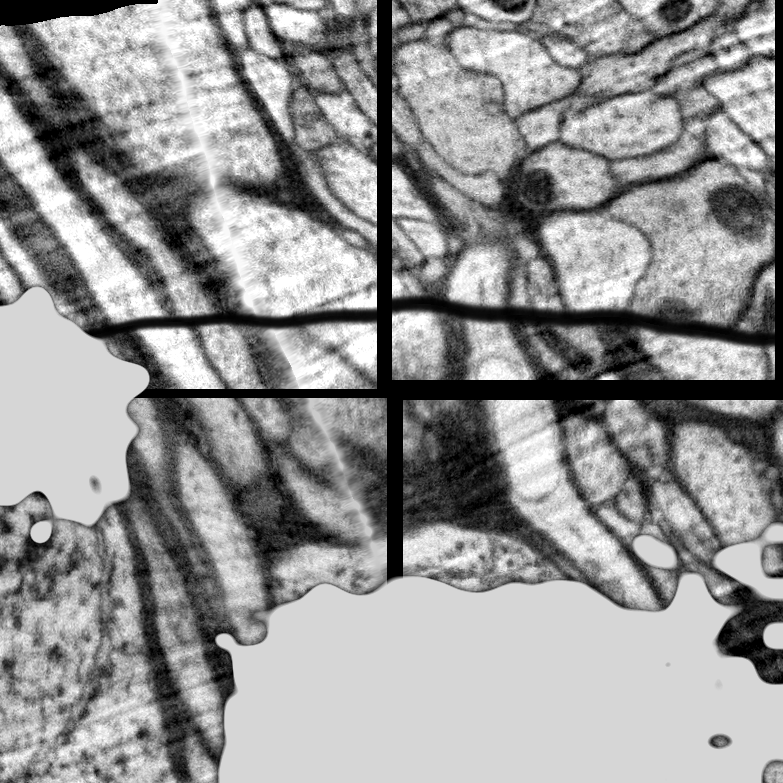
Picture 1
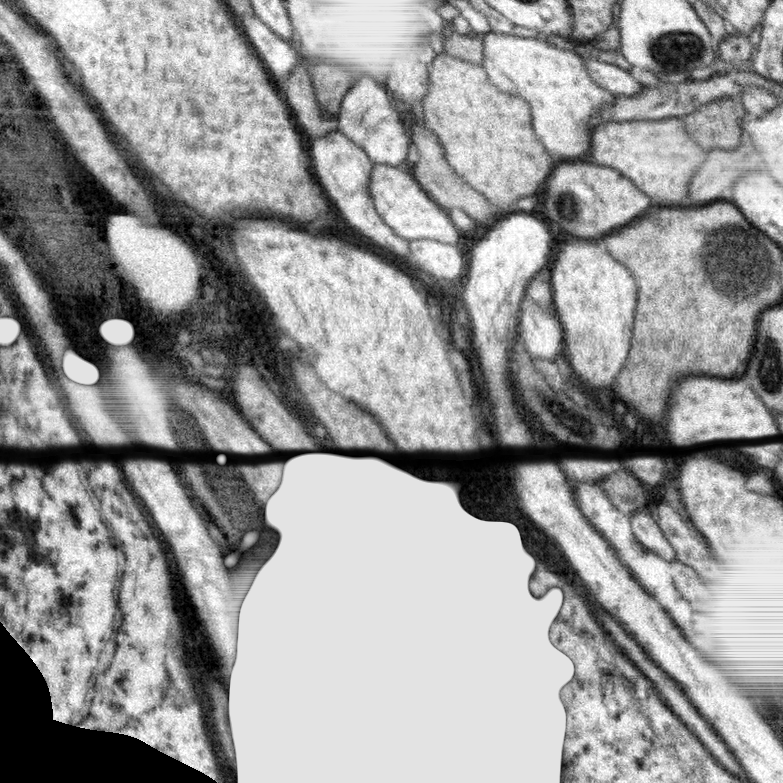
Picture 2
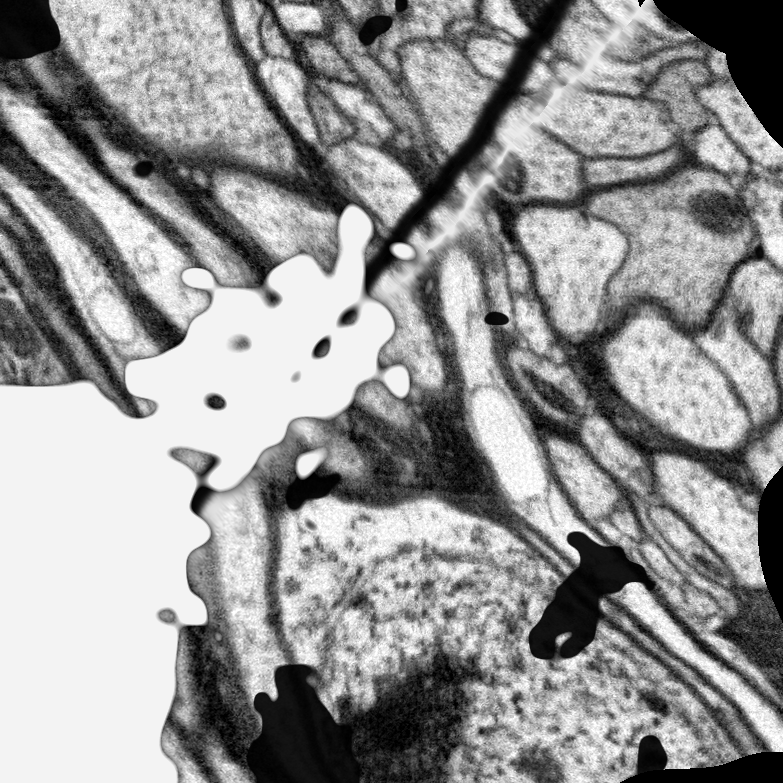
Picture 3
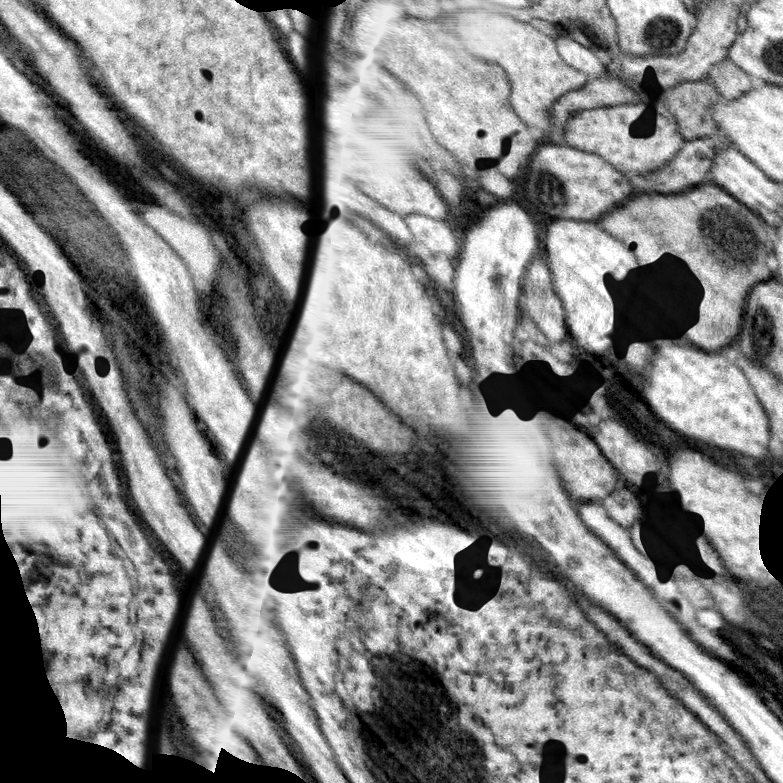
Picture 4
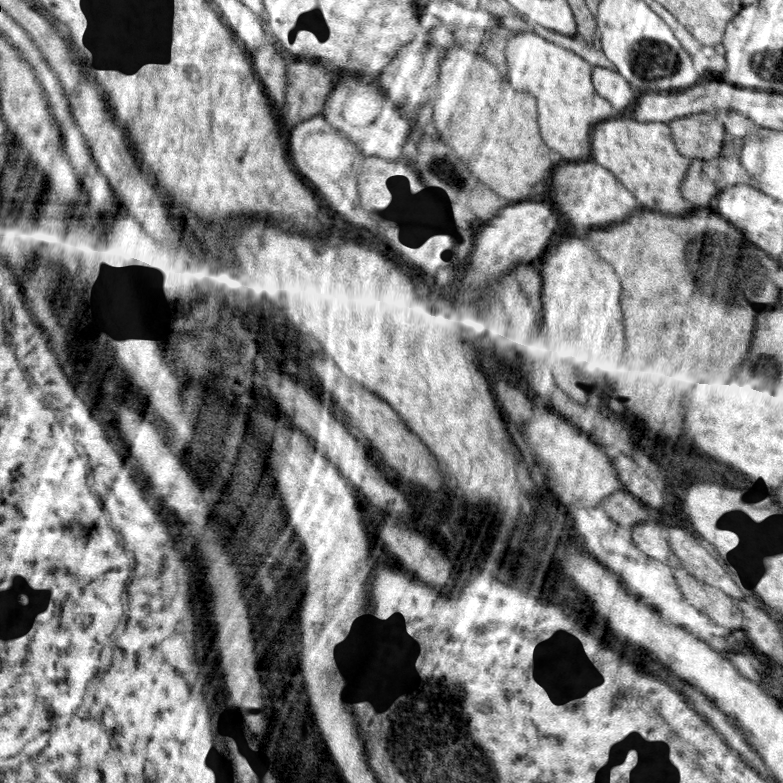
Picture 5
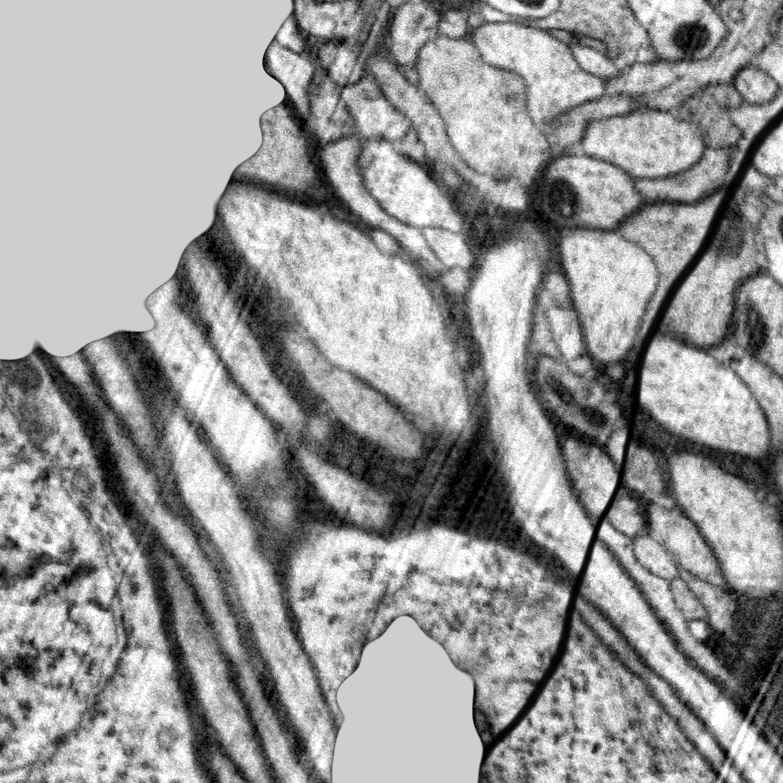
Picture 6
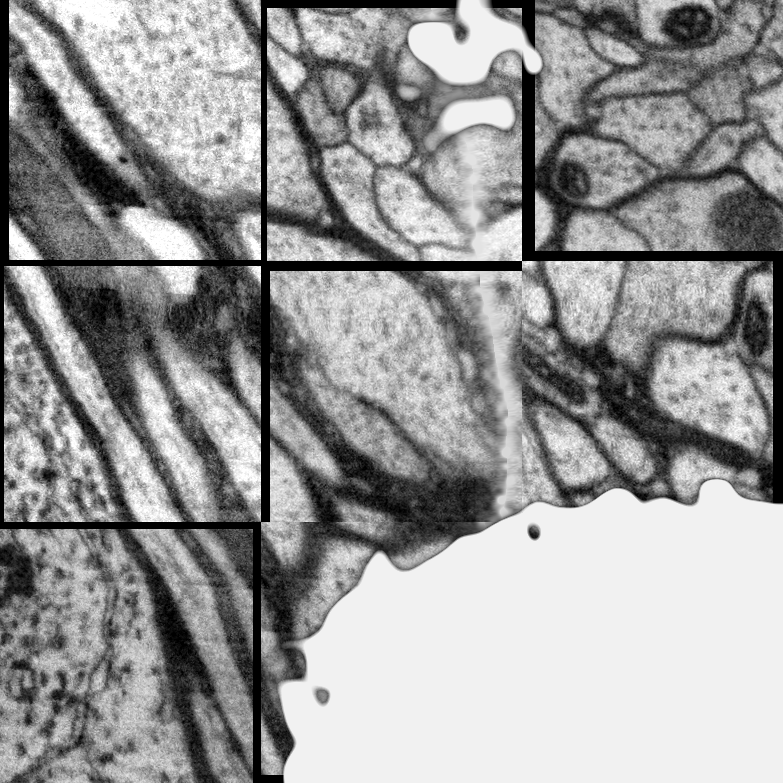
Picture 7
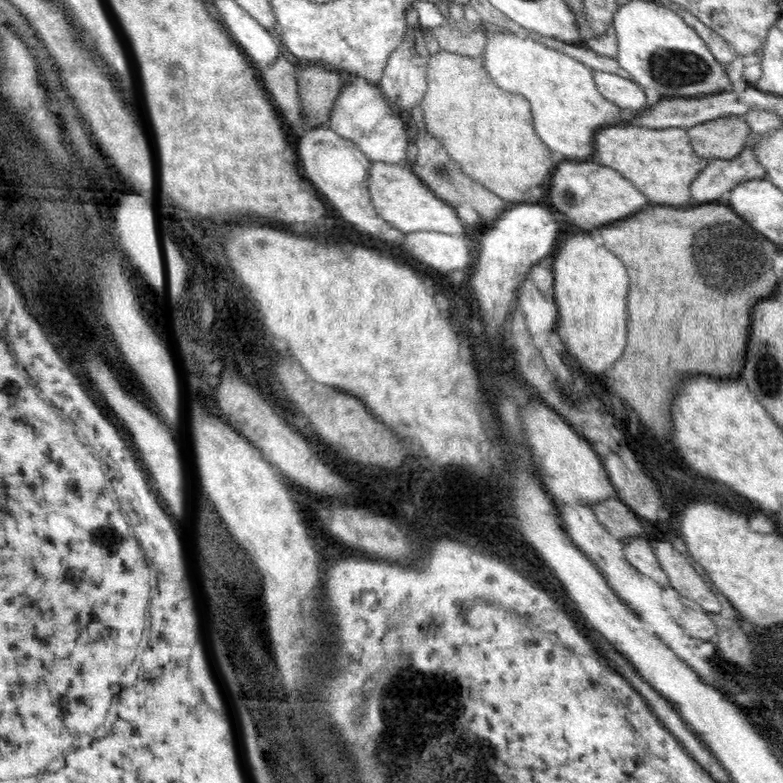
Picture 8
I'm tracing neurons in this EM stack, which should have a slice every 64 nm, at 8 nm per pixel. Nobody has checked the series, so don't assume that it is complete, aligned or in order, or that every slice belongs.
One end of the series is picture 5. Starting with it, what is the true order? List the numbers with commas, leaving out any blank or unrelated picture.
5, 8, 2, 7, 4, 6, 1, 3

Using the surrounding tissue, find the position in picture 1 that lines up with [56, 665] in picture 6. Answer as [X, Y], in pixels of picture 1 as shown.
[42, 674]

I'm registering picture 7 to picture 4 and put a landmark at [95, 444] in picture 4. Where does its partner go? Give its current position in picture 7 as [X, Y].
[79, 449]

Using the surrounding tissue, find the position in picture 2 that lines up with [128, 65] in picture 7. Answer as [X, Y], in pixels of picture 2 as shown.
[119, 69]

